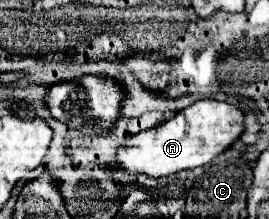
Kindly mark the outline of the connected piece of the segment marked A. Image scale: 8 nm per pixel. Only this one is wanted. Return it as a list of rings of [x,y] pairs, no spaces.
[[[204,98],[178,112],[174,118],[156,128],[134,134],[118,150],[116,166],[130,172],[144,172],[152,178],[162,178],[178,170],[210,164],[218,154],[226,152],[244,132],[244,110],[228,102]]]

